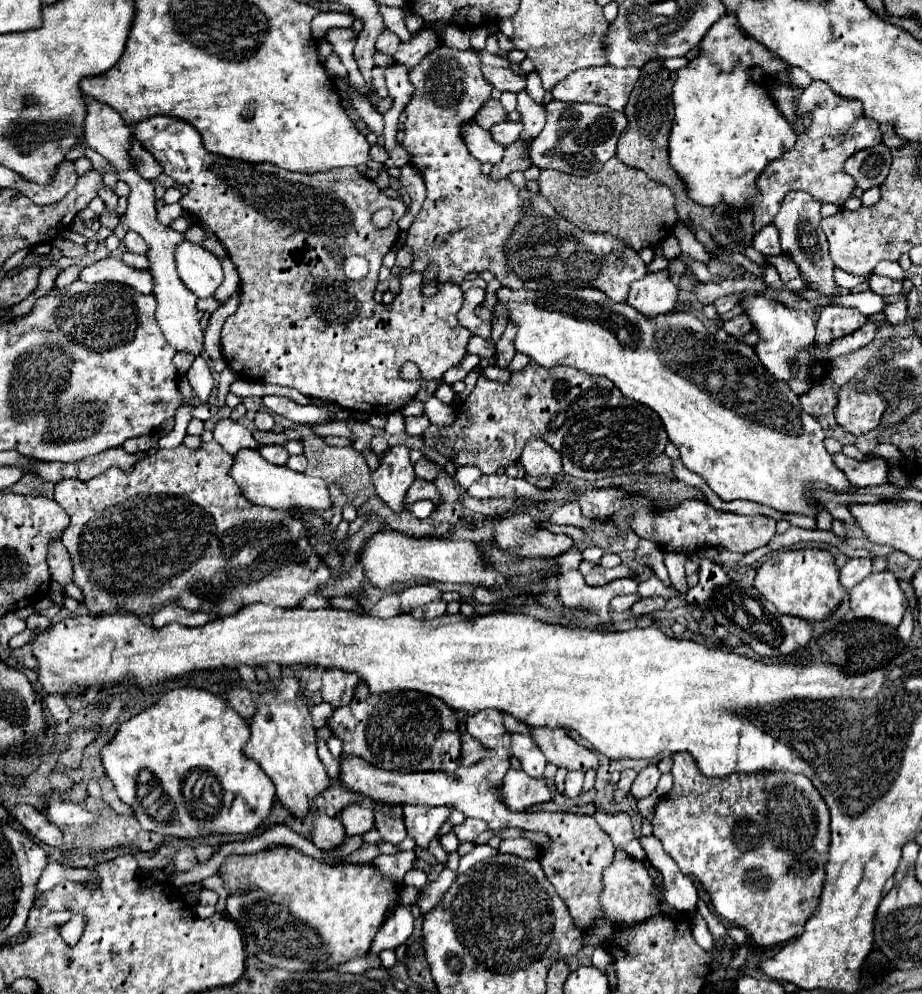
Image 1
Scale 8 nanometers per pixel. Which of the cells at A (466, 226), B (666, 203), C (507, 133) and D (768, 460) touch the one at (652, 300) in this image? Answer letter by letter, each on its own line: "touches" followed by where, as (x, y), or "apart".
A: touches (632, 284)
B: apart
C: apart
D: touches (644, 314)

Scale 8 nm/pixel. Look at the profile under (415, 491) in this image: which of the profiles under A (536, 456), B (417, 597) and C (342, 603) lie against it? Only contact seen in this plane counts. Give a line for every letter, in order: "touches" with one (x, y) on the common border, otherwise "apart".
A: apart
B: apart
C: apart

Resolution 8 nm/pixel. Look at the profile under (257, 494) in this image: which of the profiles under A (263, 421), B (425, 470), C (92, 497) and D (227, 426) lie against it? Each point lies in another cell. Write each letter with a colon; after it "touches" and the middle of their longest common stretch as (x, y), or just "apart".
A: apart
B: apart
C: touches (244, 495)
D: touches (245, 448)

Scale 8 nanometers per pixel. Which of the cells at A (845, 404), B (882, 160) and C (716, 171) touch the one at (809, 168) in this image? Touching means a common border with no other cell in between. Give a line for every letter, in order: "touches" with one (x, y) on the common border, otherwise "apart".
A: apart
B: touches (851, 155)
C: touches (767, 167)

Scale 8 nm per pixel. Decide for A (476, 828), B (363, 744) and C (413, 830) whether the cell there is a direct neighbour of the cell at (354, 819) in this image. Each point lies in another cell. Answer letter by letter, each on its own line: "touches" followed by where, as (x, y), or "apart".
A: apart
B: apart
C: apart

